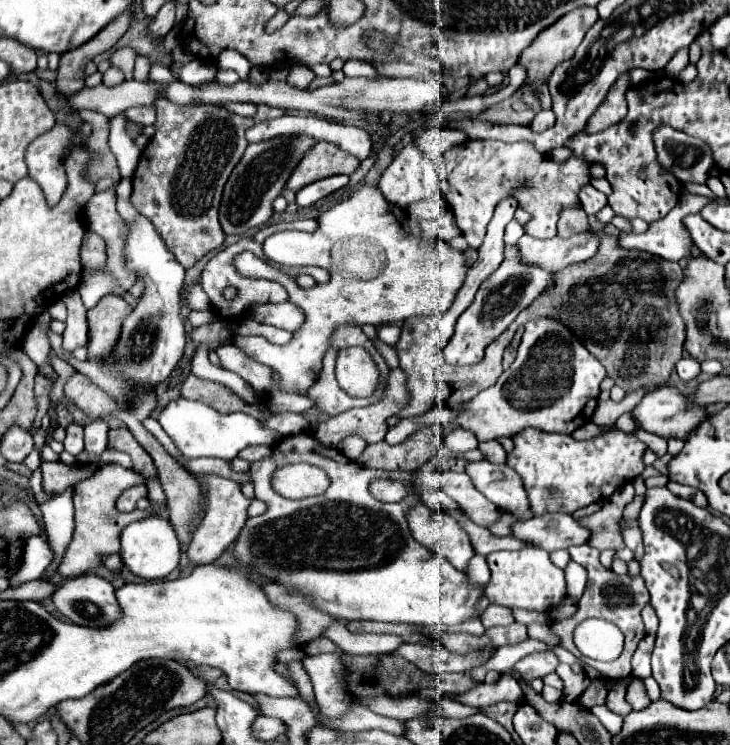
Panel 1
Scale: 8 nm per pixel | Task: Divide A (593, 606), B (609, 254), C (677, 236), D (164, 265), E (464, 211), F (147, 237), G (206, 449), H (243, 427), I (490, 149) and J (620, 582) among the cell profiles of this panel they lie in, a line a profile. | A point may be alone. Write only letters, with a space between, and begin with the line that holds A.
A J
B
C
D F
E I
G H

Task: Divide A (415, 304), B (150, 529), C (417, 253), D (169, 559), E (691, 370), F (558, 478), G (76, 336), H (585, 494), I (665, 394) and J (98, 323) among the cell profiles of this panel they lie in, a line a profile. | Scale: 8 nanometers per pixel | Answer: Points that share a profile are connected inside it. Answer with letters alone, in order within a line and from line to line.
A C
B D
E
F H
G
I
J

